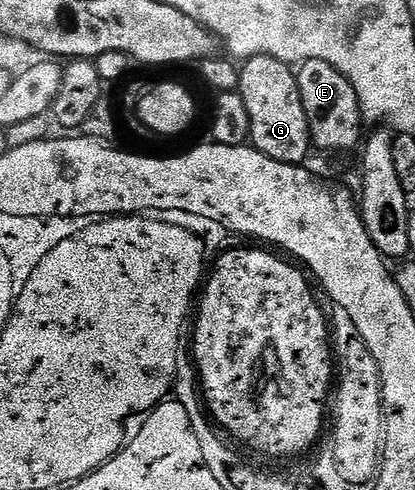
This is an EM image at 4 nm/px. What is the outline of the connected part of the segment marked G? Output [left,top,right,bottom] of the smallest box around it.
[238,56,313,166]

